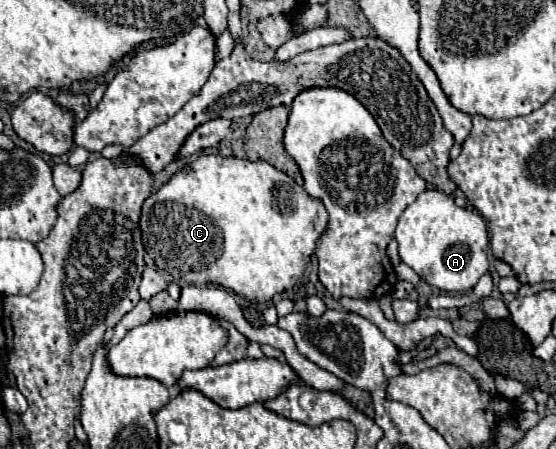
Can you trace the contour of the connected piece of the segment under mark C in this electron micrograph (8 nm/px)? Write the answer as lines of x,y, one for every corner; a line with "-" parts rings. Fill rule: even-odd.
200,155
196,161
192,161
184,169
176,171
156,193
152,193
144,201
140,229
142,229
142,241
144,241
146,253
156,263
156,267
166,271
168,275
172,275
172,277
178,275
184,281
194,283
194,285
196,283
214,283
214,285
220,285
224,289
234,291
236,295
248,299
250,303
264,303
264,301
270,301
276,293
292,289
300,281
300,277
306,269
306,263
310,261
310,255
316,251
316,241
318,241
320,233
326,229
326,221
328,221
328,213
326,213
326,207
322,205
322,201
310,197
296,181
292,181
284,171
278,171
270,163
238,159
238,157
222,157
222,155

